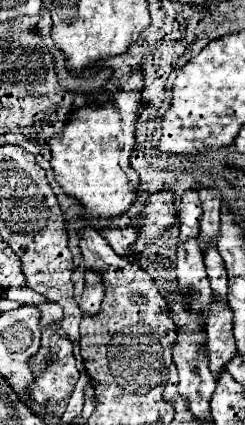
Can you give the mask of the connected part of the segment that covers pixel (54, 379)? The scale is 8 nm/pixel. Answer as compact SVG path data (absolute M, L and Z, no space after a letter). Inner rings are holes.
M42 303L36 307L42 313L42 323L40 323L42 325L42 347L36 353L36 357L32 357L32 373L36 375L36 381L34 381L28 397L32 397L36 403L46 403L46 401L56 403L60 399L66 399L72 393L80 373L78 373L76 363L74 363L72 341L68 339L66 333L56 331L56 327L54 327L64 317L62 307L58 303Z

